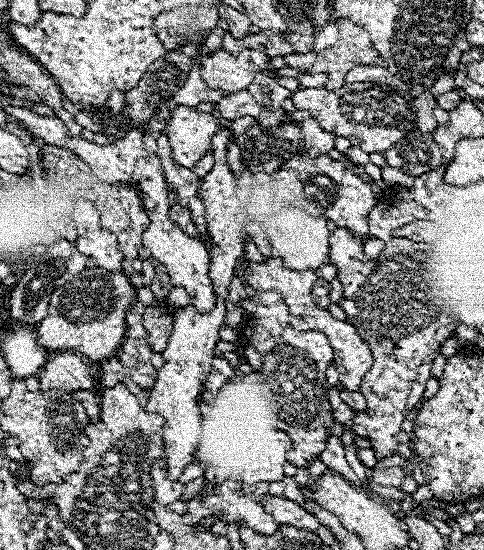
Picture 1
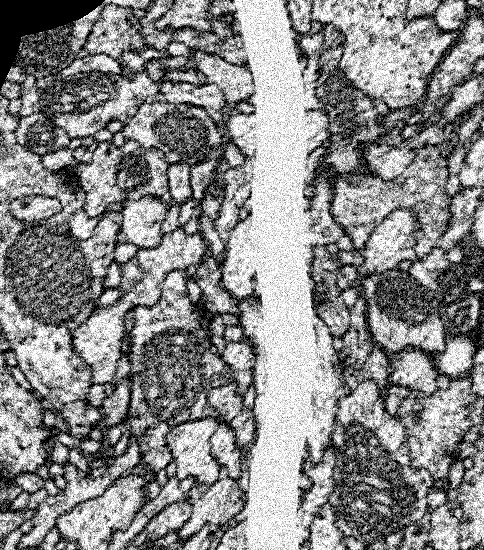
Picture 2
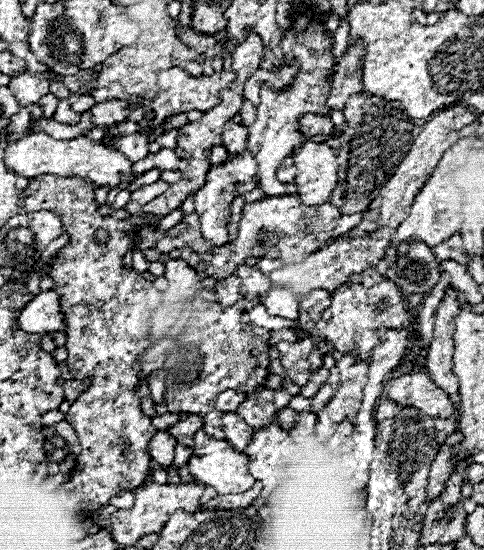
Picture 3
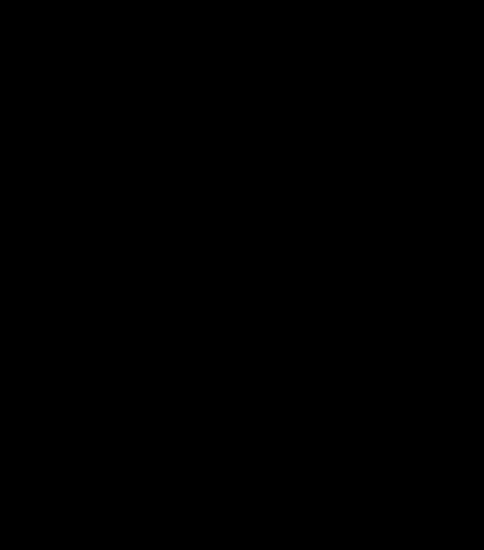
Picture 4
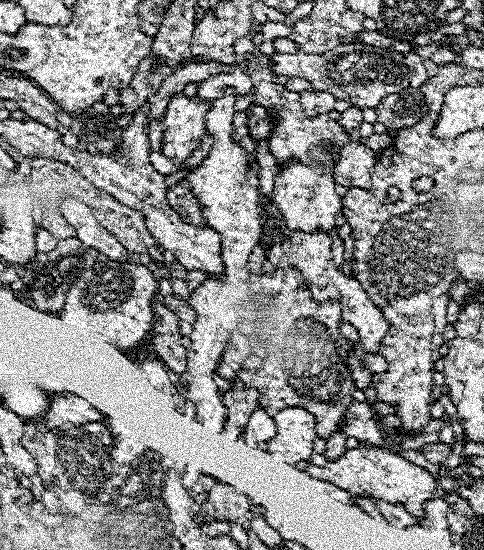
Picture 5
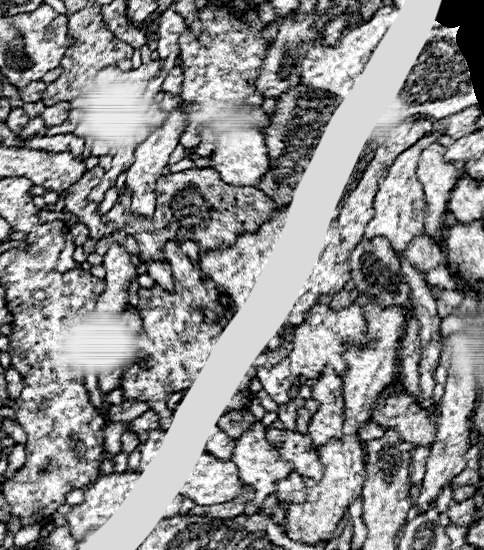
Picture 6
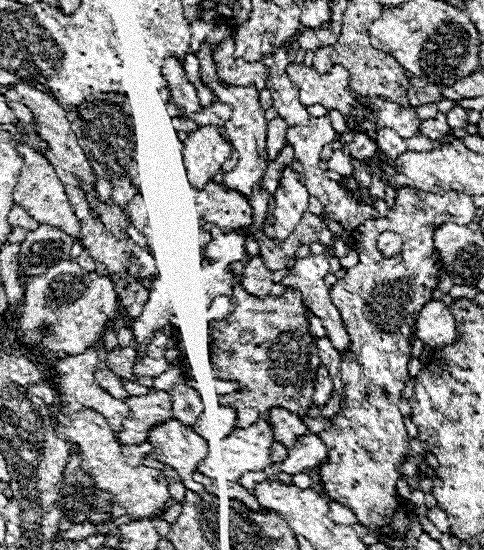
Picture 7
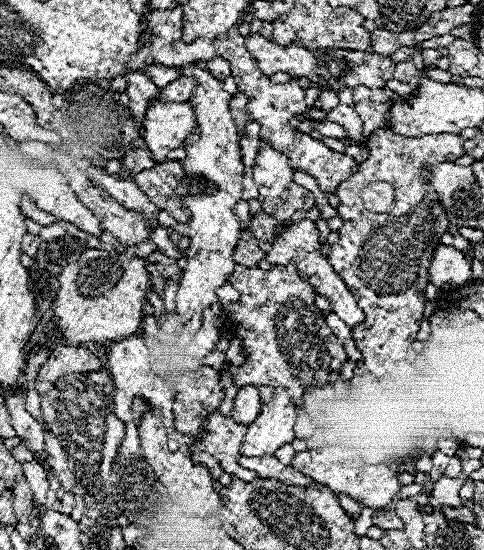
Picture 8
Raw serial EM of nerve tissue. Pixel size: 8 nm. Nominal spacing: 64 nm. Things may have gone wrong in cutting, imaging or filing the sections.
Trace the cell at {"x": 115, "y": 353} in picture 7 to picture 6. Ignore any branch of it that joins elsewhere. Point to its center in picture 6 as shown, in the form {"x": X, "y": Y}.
{"x": 286, "y": 413}

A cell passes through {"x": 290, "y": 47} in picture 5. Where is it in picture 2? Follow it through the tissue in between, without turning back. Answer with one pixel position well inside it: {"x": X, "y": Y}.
{"x": 133, "y": 60}

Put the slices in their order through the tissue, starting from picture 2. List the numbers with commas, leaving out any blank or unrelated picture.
2, 1, 5, 8, 7, 3, 6

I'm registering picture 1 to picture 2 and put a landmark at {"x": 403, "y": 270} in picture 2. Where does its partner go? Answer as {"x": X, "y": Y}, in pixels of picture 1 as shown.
{"x": 88, "y": 268}

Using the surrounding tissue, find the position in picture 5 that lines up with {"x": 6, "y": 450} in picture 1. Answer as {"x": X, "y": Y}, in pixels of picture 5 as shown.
{"x": 28, "y": 488}

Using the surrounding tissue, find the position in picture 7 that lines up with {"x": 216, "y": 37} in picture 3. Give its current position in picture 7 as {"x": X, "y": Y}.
{"x": 303, "y": 28}

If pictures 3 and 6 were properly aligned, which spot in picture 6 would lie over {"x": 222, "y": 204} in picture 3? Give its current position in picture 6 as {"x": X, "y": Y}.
{"x": 145, "y": 182}

